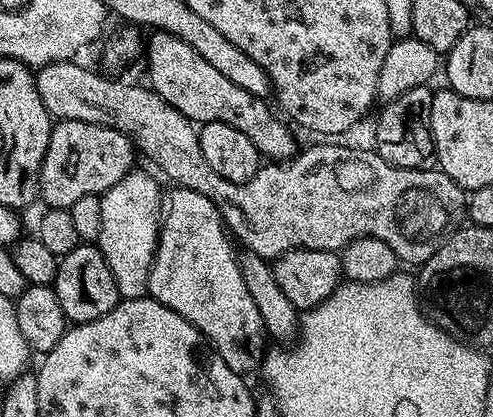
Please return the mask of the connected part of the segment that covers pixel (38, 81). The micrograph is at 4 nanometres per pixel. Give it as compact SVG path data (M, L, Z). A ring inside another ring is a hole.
M63 61L61 63L49 63L43 67L37 68L34 84L40 93L40 101L44 101L44 109L55 120L75 119L76 121L84 121L85 123L95 123L96 125L104 125L116 129L120 133L124 133L130 137L131 143L139 152L142 151L171 179L171 184L187 187L196 193L204 193L204 197L208 197L208 201L212 201L212 205L216 205L219 215L222 216L222 222L226 224L226 230L235 240L238 239L243 243L247 252L258 254L267 261L273 261L281 257L284 253L288 253L294 247L303 247L304 249L316 249L317 251L336 251L341 252L343 247L347 247L354 239L360 237L376 237L380 241L384 241L384 245L388 245L388 249L392 249L392 253L398 255L399 260L403 264L415 263L421 265L428 261L428 257L432 257L432 253L436 253L436 249L440 249L440 245L444 245L444 241L449 235L454 234L459 227L463 226L464 220L467 218L467 192L456 185L456 181L452 181L440 169L404 169L392 165L388 161L384 161L378 156L377 150L361 151L358 147L341 147L338 141L318 141L315 147L310 147L307 151L299 150L289 161L270 161L267 165L259 166L256 174L251 179L243 183L229 183L224 177L220 177L220 173L216 173L216 169L212 169L212 165L208 165L208 161L204 161L204 153L198 144L198 131L195 124L185 119L172 105L168 105L168 101L164 101L151 91L149 86L142 85L137 87L134 83L121 83L118 79L109 79L106 75L97 75L94 71L89 71L86 67L81 67L78 61Z

